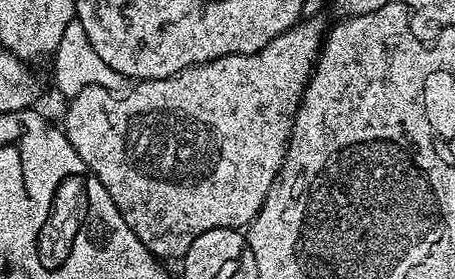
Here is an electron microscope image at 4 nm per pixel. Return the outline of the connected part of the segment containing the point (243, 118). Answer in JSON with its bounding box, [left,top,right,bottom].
[63,18,327,262]

